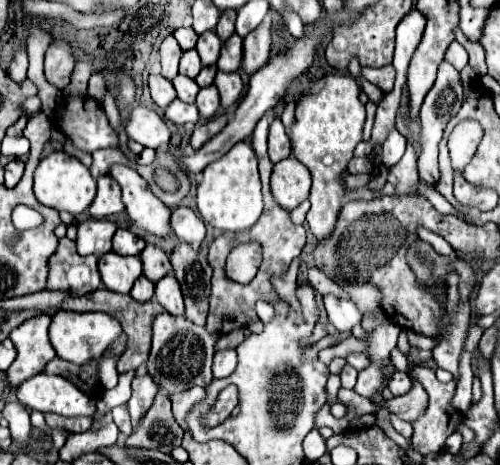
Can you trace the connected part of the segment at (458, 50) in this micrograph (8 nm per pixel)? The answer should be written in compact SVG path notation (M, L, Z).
M452 41L448 51L446 51L446 61L452 63L458 71L462 71L468 65L468 53L466 53L466 49L458 41Z

